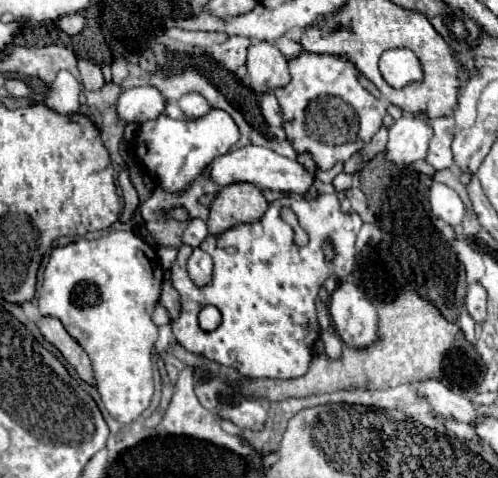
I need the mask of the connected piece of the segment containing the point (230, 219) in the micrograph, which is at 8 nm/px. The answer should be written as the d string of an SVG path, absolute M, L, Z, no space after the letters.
M246 182L226 186L210 206L210 218L206 222L208 232L212 236L220 236L222 232L238 224L256 222L264 216L266 206L268 202L262 196L260 188L248 186Z

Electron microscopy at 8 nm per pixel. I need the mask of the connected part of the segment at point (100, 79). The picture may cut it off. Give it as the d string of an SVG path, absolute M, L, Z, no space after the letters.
M78 60L80 79L86 91L93 91L102 88L106 83L101 68L88 60Z

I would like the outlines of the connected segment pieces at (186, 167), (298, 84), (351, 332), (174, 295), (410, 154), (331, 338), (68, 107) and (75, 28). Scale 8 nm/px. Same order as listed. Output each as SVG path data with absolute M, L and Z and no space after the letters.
M210 110L198 120L174 120L168 116L158 116L154 120L142 122L134 138L134 150L140 162L156 176L158 186L166 192L184 192L194 184L202 170L218 156L226 154L240 138L238 126L224 110Z
M304 52L298 58L290 60L290 74L292 74L290 84L276 90L276 98L278 98L282 114L284 114L284 130L286 130L290 144L294 146L294 150L298 154L312 152L314 162L318 164L320 170L330 170L336 162L346 162L354 152L358 152L364 146L364 140L352 142L352 144L340 144L340 146L326 146L326 144L320 144L320 142L308 138L306 130L304 130L304 112L306 112L306 106L310 104L312 98L340 96L346 104L350 104L356 110L360 126L382 126L382 118L386 114L384 102L374 98L368 90L364 90L360 86L360 82L358 82L360 72L346 58L338 58L338 56L330 56L330 54Z
M340 284L332 292L330 314L348 346L360 348L376 340L376 308L354 284Z
M168 280L162 282L162 296L160 296L160 304L168 310L168 314L170 314L172 320L178 318L178 314L180 314L180 294L174 290L174 286L172 286Z
M400 118L388 130L388 144L384 150L386 160L392 164L414 164L422 160L432 138L432 128L422 118Z
M322 332L320 340L324 342L324 352L328 358L340 358L342 354L342 340L334 332Z
M62 70L56 76L56 82L50 86L46 106L58 114L74 114L80 110L78 96L80 96L80 82L72 74Z
M82 14L62 16L62 18L58 20L58 26L60 26L60 30L64 30L66 34L78 34L78 32L82 32L82 28L84 28L84 16L82 16Z

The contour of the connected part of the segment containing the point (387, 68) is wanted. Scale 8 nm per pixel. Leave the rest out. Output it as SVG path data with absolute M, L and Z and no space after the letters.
M392 48L380 56L380 74L392 88L404 88L412 82L422 82L424 72L418 56L408 48Z

